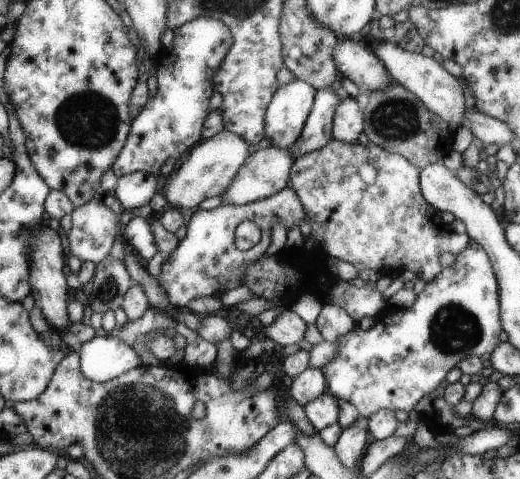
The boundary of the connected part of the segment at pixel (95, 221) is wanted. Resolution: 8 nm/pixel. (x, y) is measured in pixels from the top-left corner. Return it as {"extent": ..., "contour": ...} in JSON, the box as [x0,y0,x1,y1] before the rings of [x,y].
{"extent":[69,191,120,262],"contour":[[[100,191],[88,203],[75,207],[69,232],[69,250],[82,262],[101,262],[118,238],[120,218],[103,203]]]}

